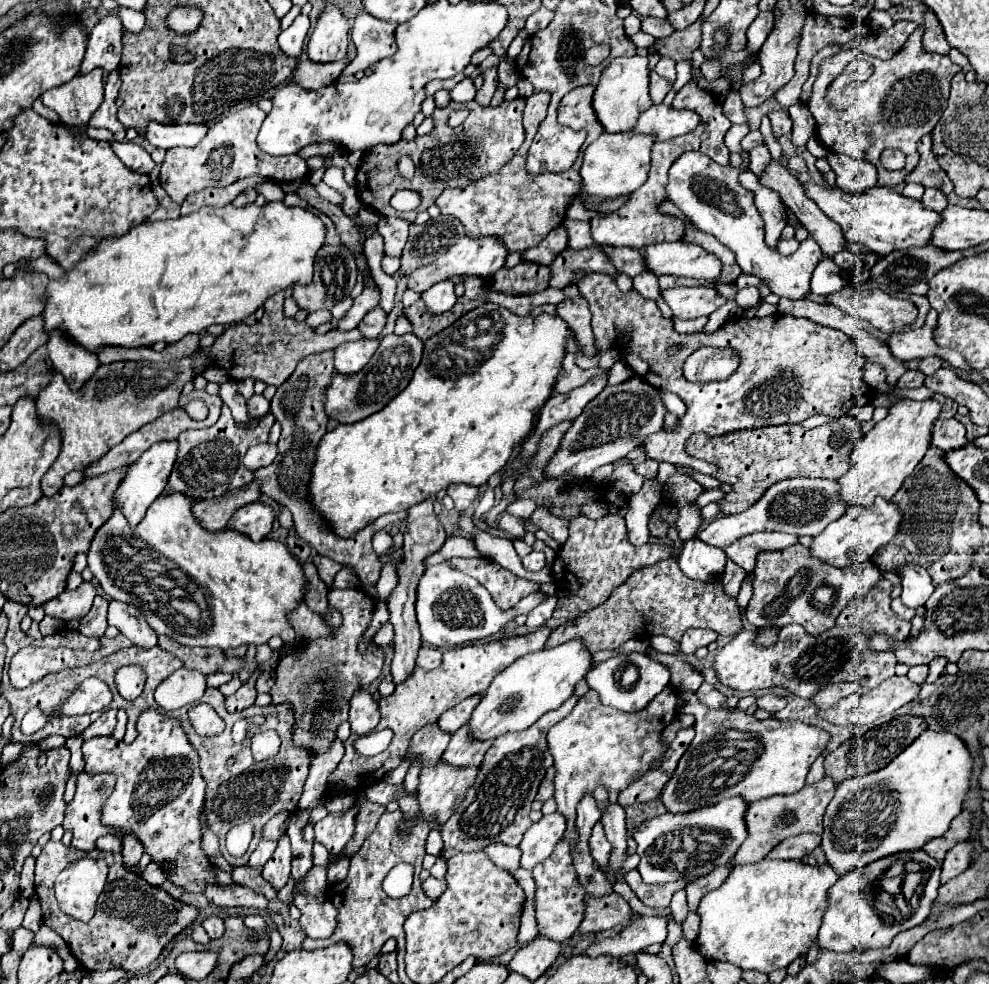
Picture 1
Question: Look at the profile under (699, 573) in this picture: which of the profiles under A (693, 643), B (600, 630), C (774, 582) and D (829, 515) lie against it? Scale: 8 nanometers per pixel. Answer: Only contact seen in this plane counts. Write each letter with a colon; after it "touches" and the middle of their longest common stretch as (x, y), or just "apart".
A: apart
B: touches (694, 579)
C: apart
D: touches (707, 544)

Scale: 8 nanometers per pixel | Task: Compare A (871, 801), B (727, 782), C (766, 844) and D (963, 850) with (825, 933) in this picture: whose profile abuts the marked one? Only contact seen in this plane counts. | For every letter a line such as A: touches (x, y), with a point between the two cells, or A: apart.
A: touches (880, 859)
B: apart
C: apart
D: touches (939, 874)

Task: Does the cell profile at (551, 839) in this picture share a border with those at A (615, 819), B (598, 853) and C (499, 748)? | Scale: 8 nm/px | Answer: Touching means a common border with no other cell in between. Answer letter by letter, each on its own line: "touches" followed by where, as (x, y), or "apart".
A: apart
B: apart
C: touches (523, 834)

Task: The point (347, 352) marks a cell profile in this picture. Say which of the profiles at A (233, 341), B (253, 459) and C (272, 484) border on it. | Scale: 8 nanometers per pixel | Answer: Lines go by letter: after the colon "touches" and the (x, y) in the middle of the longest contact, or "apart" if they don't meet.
A: touches (348, 341)
B: apart
C: touches (333, 362)

